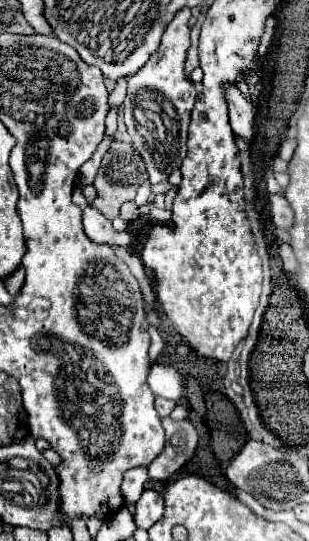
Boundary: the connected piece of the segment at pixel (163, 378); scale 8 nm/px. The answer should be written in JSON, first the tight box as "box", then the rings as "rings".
{"box":[148,363,182,401],"rings":[[[158,363],[152,365],[152,371],[148,375],[148,385],[150,385],[154,395],[178,401],[180,395],[182,395],[182,377],[178,373],[178,381],[176,381],[174,373],[166,373],[168,369],[174,369],[174,367],[158,365]]]}

